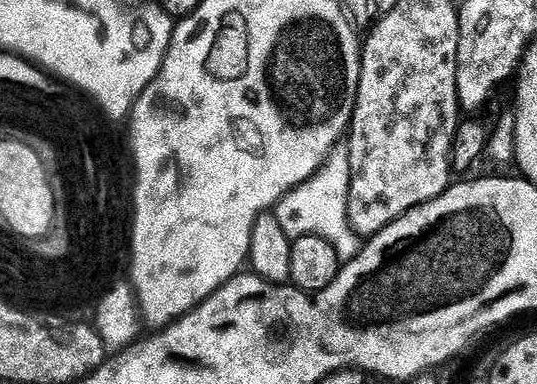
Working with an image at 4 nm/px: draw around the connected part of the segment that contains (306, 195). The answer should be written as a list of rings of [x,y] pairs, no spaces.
[[[339,145],[322,162],[322,167],[308,181],[294,187],[278,203],[276,214],[280,229],[293,241],[305,235],[324,237],[336,249],[339,260],[354,259],[360,250],[360,237],[350,223],[348,197],[350,193],[350,152]]]

